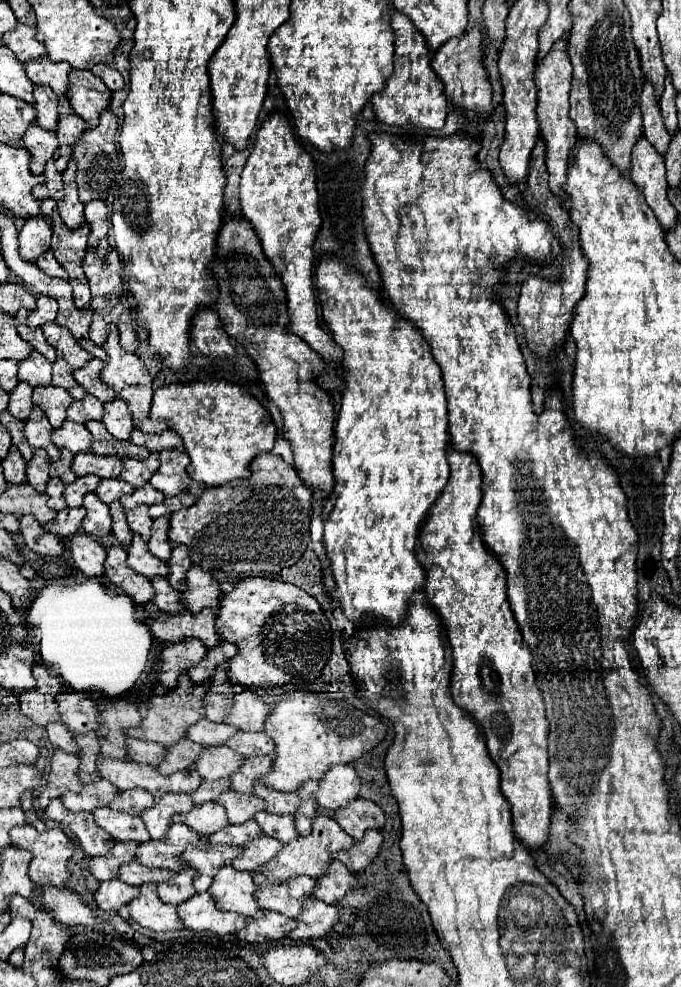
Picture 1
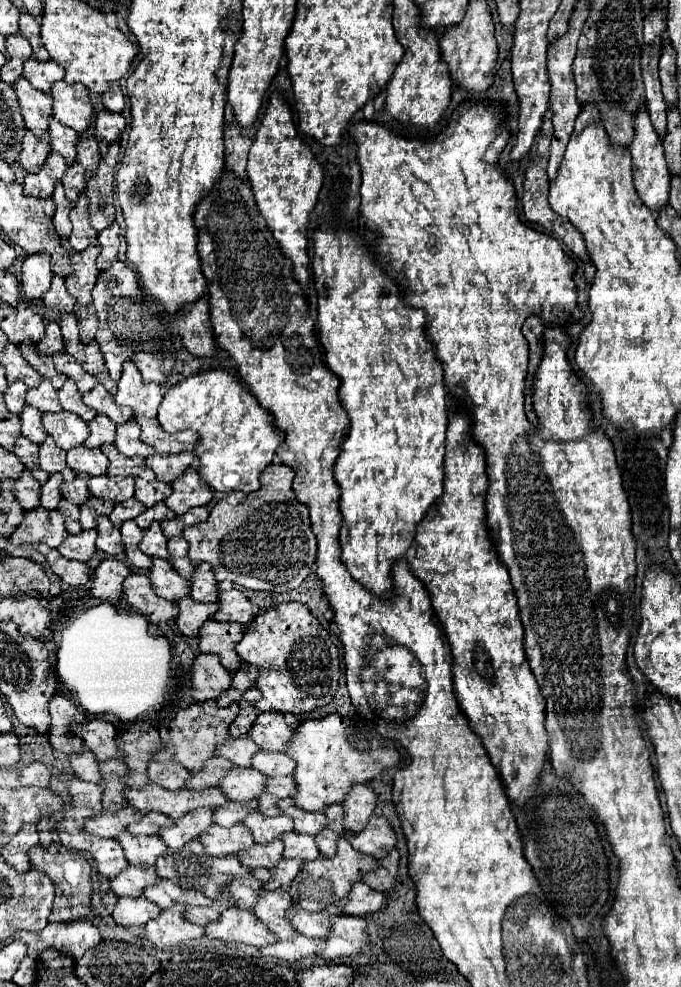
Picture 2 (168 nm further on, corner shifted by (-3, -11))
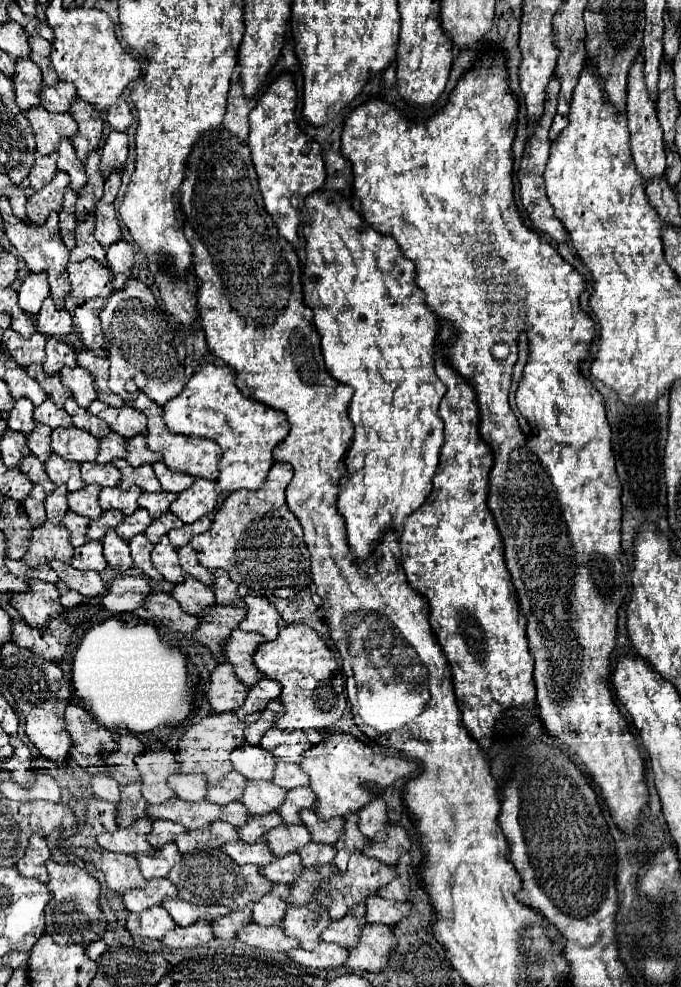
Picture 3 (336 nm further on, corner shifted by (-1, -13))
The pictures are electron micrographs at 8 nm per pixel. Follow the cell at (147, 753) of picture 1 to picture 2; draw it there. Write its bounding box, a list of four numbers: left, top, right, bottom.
[149,761,191,791]

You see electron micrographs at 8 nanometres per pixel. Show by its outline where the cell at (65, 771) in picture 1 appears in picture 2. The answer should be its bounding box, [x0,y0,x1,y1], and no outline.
[57,779,103,833]

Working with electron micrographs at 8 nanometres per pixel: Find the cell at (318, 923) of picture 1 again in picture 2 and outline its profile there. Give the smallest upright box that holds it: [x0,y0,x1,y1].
[321,915,367,961]

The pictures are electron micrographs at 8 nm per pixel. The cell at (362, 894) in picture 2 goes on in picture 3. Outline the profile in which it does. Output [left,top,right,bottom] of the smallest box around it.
[365,895,409,925]

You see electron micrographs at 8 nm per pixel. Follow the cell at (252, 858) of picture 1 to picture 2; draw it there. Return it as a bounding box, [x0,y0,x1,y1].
[269,859,305,889]

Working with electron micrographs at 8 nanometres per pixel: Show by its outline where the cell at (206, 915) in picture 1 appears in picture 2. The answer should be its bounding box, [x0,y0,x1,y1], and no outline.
[205,909,277,947]

